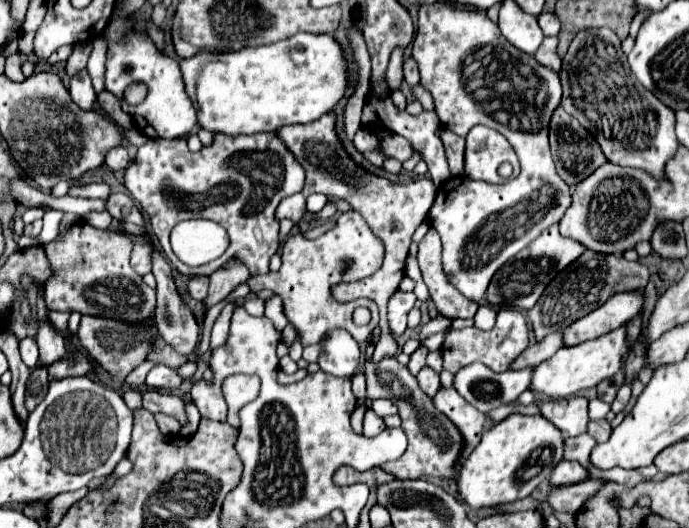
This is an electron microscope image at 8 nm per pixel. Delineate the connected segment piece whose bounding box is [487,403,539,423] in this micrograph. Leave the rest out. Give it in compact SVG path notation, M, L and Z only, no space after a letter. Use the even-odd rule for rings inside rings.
M511 403L511 405L505 405L505 407L499 407L499 409L493 409L493 411L489 411L489 413L487 413L487 417L489 417L489 419L495 423L495 421L501 421L501 419L505 419L505 417L507 417L509 413L513 413L513 411L517 411L517 413L539 413L535 405L523 407L523 405L519 405L519 403Z

